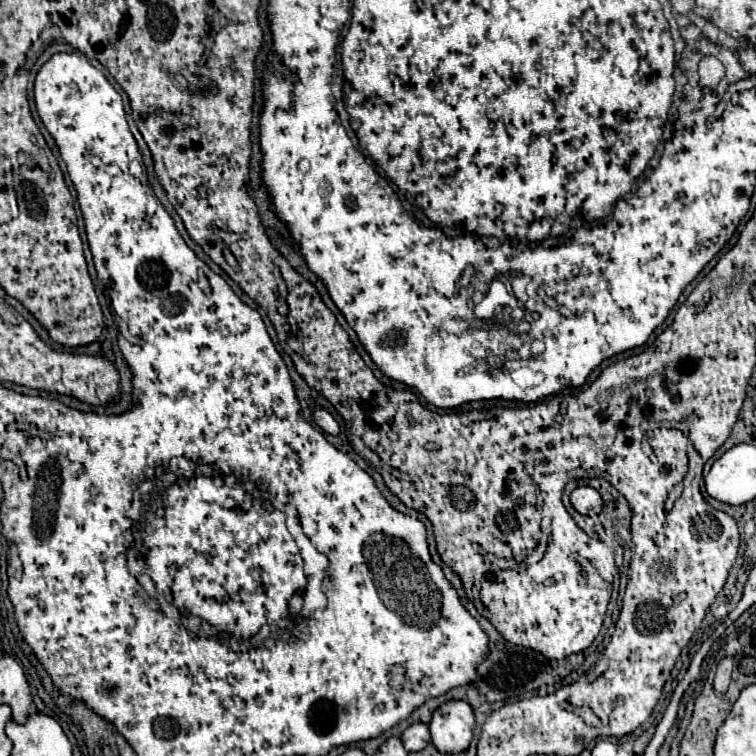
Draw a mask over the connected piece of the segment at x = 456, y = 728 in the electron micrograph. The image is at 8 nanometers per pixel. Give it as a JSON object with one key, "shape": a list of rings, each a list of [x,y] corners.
{"shape":[[[448,700],[432,714],[432,742],[444,754],[464,752],[472,742],[472,732],[474,712],[464,700]]]}

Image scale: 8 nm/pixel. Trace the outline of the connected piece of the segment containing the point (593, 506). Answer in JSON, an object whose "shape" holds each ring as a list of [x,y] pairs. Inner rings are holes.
{"shape":[[[578,486],[570,494],[570,502],[572,502],[574,510],[584,514],[584,516],[596,516],[602,510],[600,494],[594,488],[590,488],[590,486]]]}

